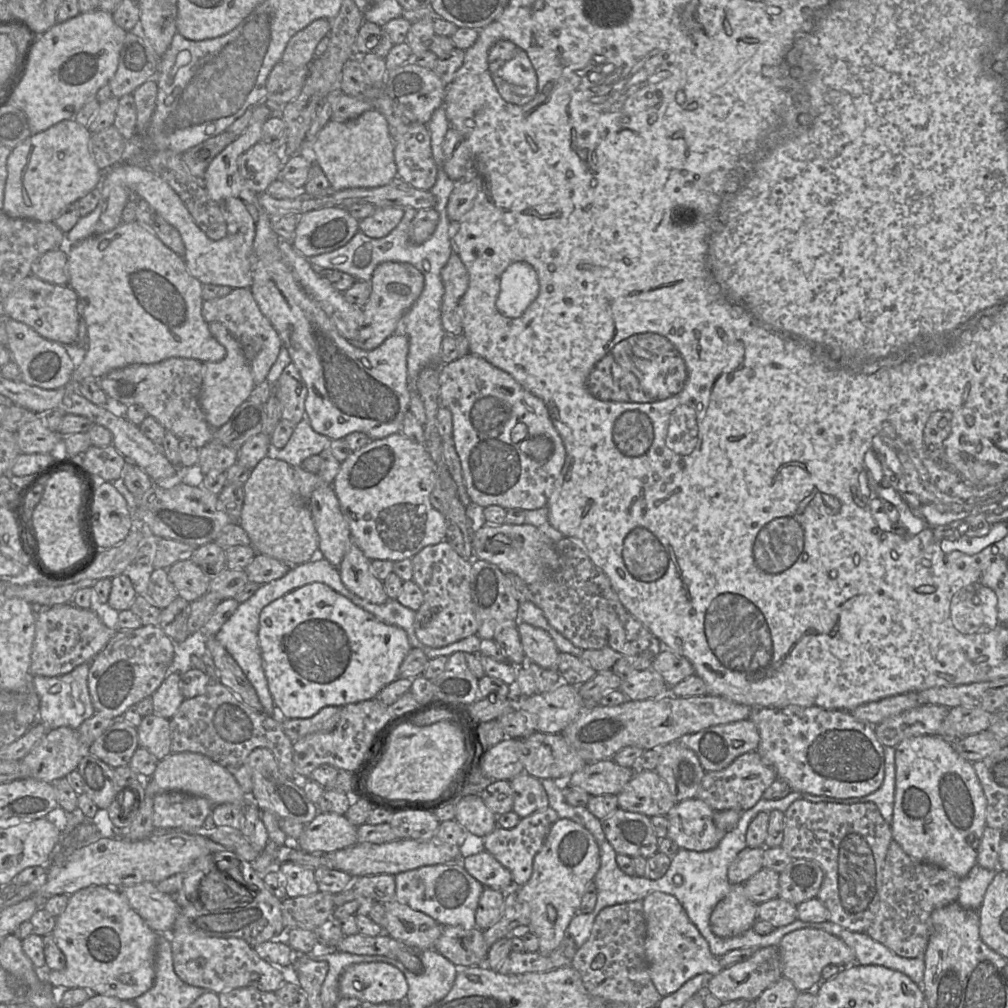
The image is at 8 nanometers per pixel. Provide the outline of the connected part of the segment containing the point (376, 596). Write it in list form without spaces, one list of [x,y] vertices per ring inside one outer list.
[[[355,543],[348,547],[338,570],[343,584],[360,598],[373,604],[383,604],[389,599],[383,581],[371,569],[371,560]]]

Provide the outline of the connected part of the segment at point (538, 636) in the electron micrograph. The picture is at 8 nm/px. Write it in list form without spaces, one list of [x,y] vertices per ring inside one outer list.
[[[525,622],[518,623],[517,628],[527,661],[533,661],[543,668],[558,670],[560,651],[550,634]]]

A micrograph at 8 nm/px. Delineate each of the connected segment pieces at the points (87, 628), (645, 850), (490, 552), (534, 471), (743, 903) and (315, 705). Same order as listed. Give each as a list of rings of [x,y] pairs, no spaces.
[[[72,602],[37,608],[31,676],[60,676],[85,662],[91,662],[119,630],[107,627],[94,609],[82,609]]]
[[[618,808],[602,819],[601,825],[617,854],[649,858],[659,851],[660,839],[654,832],[651,818],[644,814]]]
[[[485,523],[474,531],[472,547],[474,558],[493,563],[504,573],[518,575],[527,585],[545,578],[559,566],[555,543],[537,527],[530,524],[492,525]]]
[[[471,353],[464,357],[459,357],[451,363],[442,365],[439,382],[440,405],[448,408],[452,414],[454,446],[460,458],[463,479],[471,502],[475,506],[480,506],[482,508],[491,505],[499,505],[505,508],[505,510],[521,508],[527,511],[547,506],[558,485],[558,480],[565,462],[566,451],[562,439],[551,421],[544,402],[527,391],[510,374],[493,366],[484,358]]]
[[[742,884],[731,885],[728,894],[716,904],[711,913],[710,927],[712,932],[718,937],[730,938],[751,929],[757,920],[758,905],[746,897]]]
[[[318,582],[297,588],[265,606],[260,612],[258,640],[268,689],[282,719],[310,718],[326,706],[344,706],[375,698],[386,685],[398,678],[399,667],[411,649],[408,636],[402,628],[378,620],[328,585]]]

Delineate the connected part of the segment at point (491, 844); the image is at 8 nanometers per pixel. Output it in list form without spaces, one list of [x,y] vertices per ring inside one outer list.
[[[548,806],[531,815],[521,818],[519,823],[511,828],[504,829],[497,826],[483,839],[484,849],[506,867],[512,876],[513,885],[521,887],[528,882],[533,871],[533,860],[542,848],[551,826],[559,819],[557,812]]]

